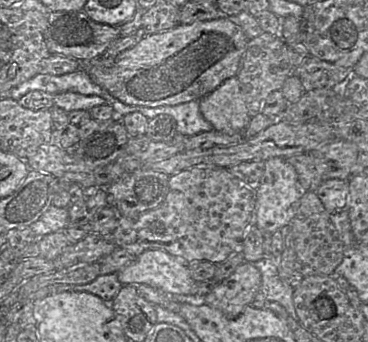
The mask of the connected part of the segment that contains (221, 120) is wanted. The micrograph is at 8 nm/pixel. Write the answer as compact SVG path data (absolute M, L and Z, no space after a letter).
M237 77L225 80L213 92L200 99L199 108L214 130L228 134L243 131L251 120Z

